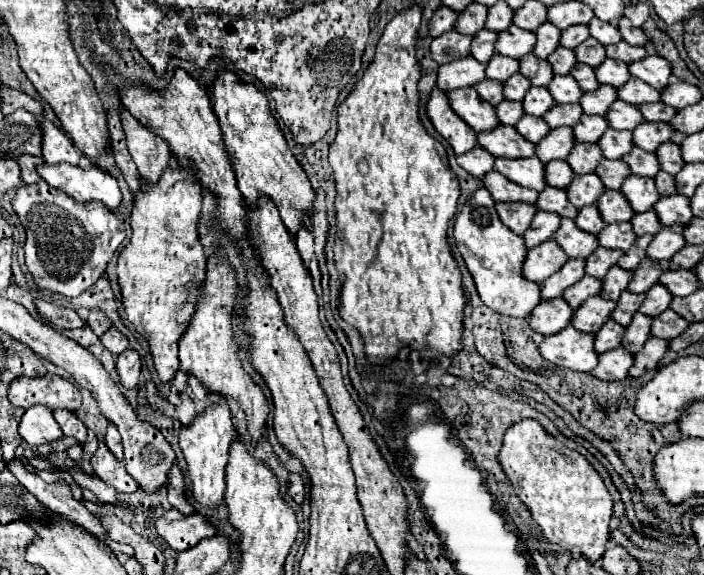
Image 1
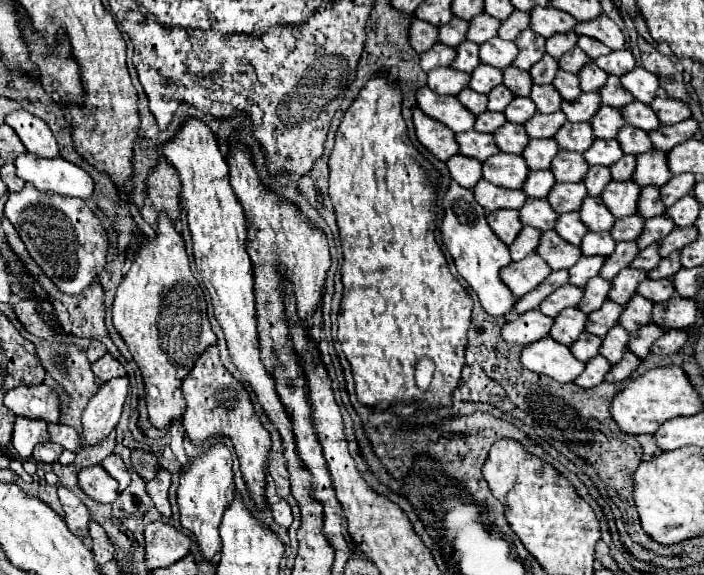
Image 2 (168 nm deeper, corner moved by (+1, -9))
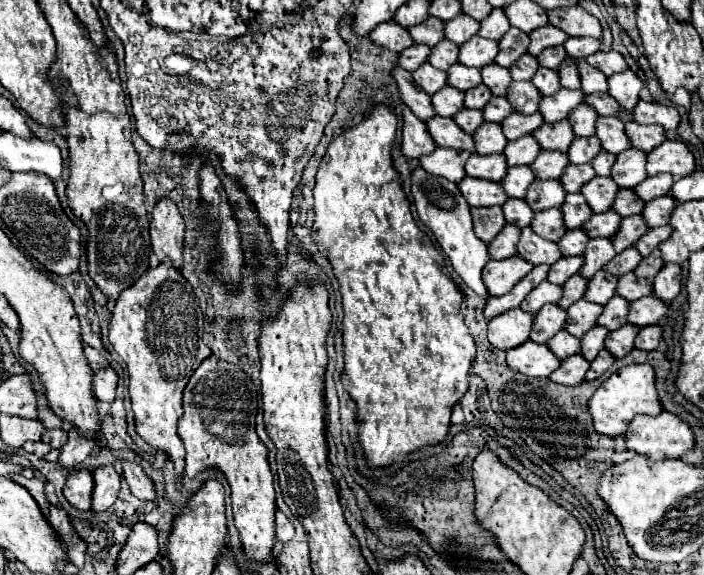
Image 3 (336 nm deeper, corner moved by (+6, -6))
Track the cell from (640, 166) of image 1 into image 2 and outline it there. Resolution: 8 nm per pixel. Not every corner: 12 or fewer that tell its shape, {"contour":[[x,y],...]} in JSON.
{"contour":[[623,155],[611,165],[613,181],[629,181],[635,155]]}

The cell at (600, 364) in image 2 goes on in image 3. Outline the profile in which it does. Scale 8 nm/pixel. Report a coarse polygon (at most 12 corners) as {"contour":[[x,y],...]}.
{"contour":[[580,354],[568,356],[548,376],[556,384],[576,386],[590,362]]}

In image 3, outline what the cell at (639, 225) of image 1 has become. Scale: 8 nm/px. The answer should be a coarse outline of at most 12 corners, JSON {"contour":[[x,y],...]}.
{"contour":[[612,210],[594,214],[584,232],[590,238],[612,238],[620,216]]}

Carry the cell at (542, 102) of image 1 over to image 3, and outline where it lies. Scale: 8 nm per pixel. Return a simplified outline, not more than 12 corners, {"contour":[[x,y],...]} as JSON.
{"contour":[[494,96],[482,108],[486,122],[500,124],[514,110],[506,98]]}

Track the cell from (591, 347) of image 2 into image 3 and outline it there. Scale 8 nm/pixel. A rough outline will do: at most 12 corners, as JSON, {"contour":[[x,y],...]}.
{"contour":[[560,330],[546,346],[560,360],[580,352],[580,340]]}

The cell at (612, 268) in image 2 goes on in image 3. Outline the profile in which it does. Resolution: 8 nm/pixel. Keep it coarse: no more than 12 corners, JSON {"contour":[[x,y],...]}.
{"contour":[[592,238],[578,274],[588,280],[616,256],[610,238]]}

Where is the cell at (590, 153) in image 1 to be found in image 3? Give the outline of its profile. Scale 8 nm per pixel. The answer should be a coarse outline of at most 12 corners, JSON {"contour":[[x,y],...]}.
{"contour":[[542,150],[528,166],[538,180],[558,180],[564,152]]}

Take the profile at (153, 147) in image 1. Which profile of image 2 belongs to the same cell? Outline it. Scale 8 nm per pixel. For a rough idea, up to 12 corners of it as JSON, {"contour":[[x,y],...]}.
{"contour":[[165,157],[147,179],[143,219],[155,227],[157,213],[175,221],[181,179]]}

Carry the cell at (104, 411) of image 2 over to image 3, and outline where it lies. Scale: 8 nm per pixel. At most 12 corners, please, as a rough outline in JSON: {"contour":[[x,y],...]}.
{"contour":[[68,432],[58,464],[76,468],[96,446],[92,440]]}

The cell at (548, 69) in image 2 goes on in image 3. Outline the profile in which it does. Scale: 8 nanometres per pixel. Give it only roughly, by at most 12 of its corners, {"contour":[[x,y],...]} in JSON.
{"contour":[[524,54],[510,66],[514,80],[530,80],[538,68],[536,58]]}

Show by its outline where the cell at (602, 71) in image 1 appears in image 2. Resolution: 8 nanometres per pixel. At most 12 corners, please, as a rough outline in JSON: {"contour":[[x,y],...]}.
{"contour":[[595,63],[579,73],[583,91],[599,91],[609,75]]}

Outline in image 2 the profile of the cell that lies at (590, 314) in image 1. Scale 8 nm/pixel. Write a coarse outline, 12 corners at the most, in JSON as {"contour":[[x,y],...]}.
{"contour":[[565,309],[555,317],[551,337],[573,345],[589,315]]}

